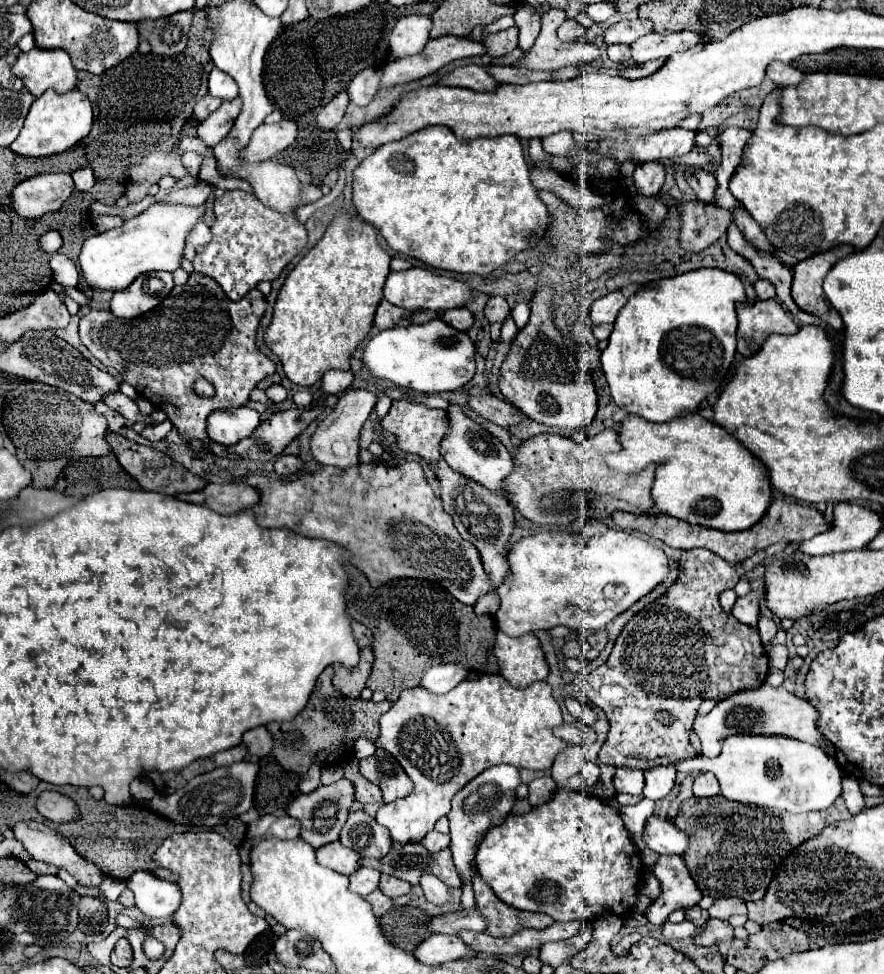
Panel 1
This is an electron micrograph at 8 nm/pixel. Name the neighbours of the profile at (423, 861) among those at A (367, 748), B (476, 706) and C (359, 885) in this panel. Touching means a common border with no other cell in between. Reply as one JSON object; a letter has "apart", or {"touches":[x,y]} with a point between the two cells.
{"A":"apart","B":{"touches":[407,842]},"C":{"touches":[372,867]}}

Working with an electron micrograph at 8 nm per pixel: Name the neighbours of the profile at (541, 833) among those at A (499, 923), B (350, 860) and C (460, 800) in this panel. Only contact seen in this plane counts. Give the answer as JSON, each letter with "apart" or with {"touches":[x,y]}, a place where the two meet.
{"A":{"touches":[509,904]},"B":"apart","C":{"touches":[484,836]}}

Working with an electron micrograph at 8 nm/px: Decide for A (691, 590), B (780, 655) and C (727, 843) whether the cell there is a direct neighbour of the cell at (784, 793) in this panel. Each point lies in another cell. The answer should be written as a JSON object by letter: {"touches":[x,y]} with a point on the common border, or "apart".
{"A":{"touches":[686,758]},"B":"apart","C":{"touches":[730,800]}}

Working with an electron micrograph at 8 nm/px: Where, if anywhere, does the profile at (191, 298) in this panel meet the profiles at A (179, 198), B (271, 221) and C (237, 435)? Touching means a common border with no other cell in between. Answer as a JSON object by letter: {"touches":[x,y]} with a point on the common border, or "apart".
{"A":"apart","B":{"touches":[221,286]},"C":{"touches":[216,410]}}

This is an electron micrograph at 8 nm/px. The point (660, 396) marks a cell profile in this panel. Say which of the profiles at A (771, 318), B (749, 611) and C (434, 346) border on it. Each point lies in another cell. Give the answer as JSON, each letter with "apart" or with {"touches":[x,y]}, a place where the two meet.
{"A":{"touches":[735,314]},"B":"apart","C":"apart"}

